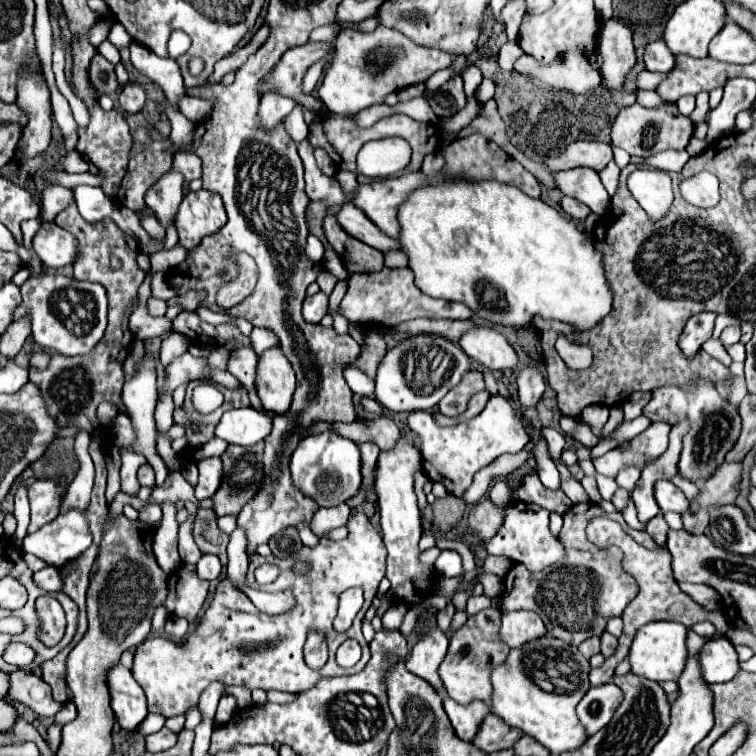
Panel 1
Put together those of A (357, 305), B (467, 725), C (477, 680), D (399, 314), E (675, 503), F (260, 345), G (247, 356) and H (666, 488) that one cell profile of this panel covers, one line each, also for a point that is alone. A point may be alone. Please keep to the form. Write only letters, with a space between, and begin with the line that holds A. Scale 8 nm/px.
A D
B
C
E H
F
G

